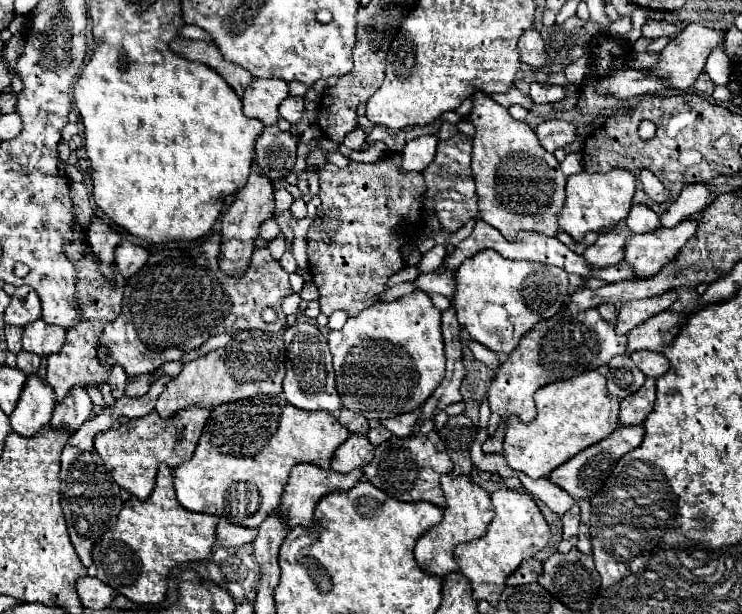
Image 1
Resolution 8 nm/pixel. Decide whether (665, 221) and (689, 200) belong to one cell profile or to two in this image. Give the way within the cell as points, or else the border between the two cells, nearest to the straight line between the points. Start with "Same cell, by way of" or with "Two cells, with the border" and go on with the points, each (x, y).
Same cell, by way of (678, 211)

